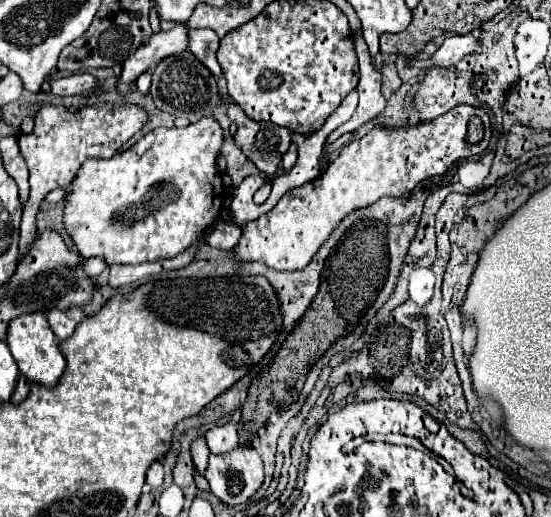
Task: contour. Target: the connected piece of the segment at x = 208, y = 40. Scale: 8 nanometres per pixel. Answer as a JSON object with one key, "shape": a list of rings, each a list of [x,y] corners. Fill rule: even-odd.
{"shape":[[[193,30],[189,32],[189,50],[201,60],[205,68],[211,70],[215,78],[221,78],[221,66],[217,62],[217,48],[219,48],[219,36],[213,30]]]}

